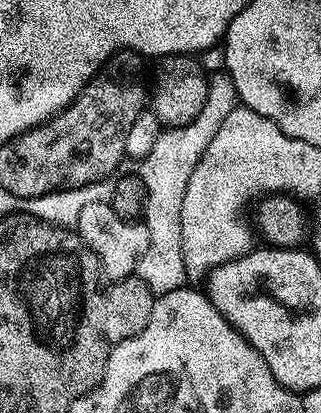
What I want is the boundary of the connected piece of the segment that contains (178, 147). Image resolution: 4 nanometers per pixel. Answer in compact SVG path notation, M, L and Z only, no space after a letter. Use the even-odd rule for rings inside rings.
M215 73L210 76L207 100L195 119L183 127L167 127L160 130L153 149L138 164L139 180L147 187L147 206L142 218L149 229L149 249L141 257L137 268L137 277L145 281L152 295L158 297L188 282L185 269L185 257L181 253L181 201L185 201L185 189L193 169L199 164L199 158L209 149L213 133L221 129L221 121L237 105L237 94L231 76Z

